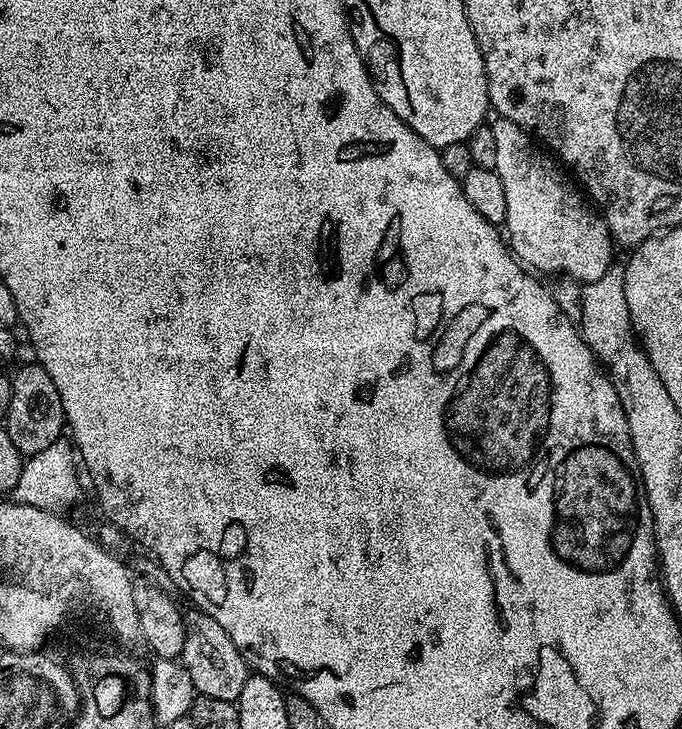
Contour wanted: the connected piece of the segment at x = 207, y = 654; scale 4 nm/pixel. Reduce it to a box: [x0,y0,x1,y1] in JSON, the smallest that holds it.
[179,610,250,702]

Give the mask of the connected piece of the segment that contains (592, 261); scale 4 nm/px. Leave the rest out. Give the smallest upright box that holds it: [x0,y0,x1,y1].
[490,118,614,285]

